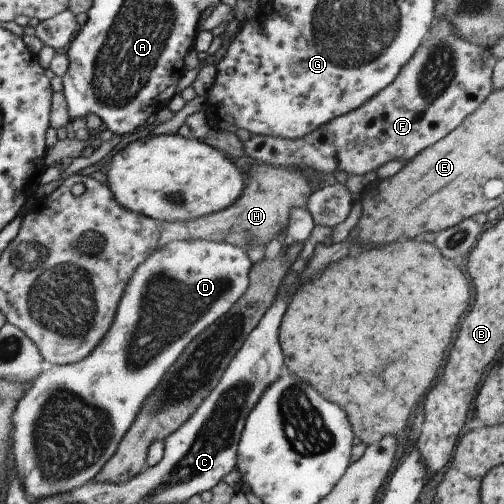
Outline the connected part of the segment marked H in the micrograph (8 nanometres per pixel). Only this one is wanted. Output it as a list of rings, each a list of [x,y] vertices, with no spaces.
[[[253,164],[245,172],[245,186],[241,190],[241,196],[237,196],[235,204],[215,214],[207,214],[207,216],[193,218],[187,222],[163,222],[159,228],[157,248],[177,238],[217,240],[217,242],[227,242],[239,248],[247,248],[249,244],[259,244],[259,246],[267,244],[285,230],[289,210],[303,208],[311,192],[313,190],[309,186],[309,180],[299,168],[277,168],[269,164]]]

